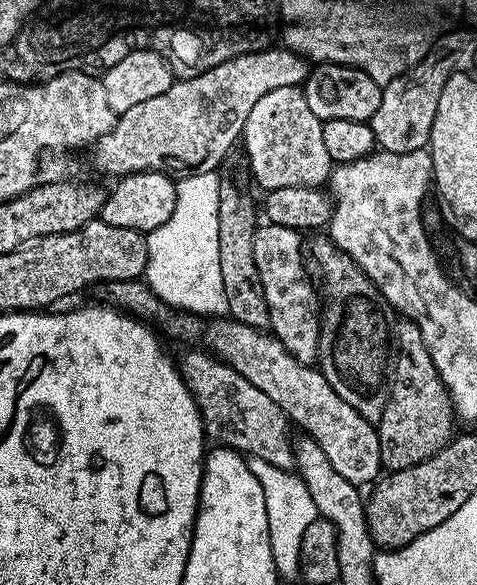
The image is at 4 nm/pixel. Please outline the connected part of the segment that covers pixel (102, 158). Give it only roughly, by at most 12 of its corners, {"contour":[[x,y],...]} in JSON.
{"contour":[[270,45],[120,112],[112,177],[217,171],[255,101],[310,60]]}

